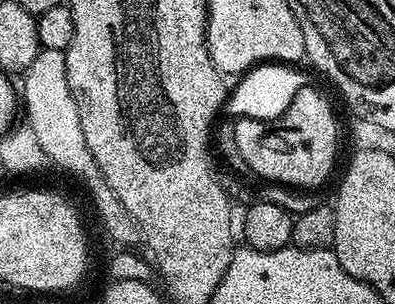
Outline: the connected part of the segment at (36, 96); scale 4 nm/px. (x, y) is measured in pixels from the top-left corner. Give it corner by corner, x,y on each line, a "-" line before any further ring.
40,49
37,59
29,63
22,74
21,101
27,104
27,113
31,119
29,131
37,135
37,143
41,143
41,151
45,151
48,162
75,177
80,177
91,192
91,201
95,204
95,213
103,224
103,229
119,244
119,247
135,247
140,244
139,225
129,215
125,203
117,199
117,191
109,187
109,183
101,175
97,163
93,159
93,151
89,151
89,143
85,143
85,131
81,131
81,115
77,111
77,103
73,99
73,91
69,91
69,75
65,71
65,52

